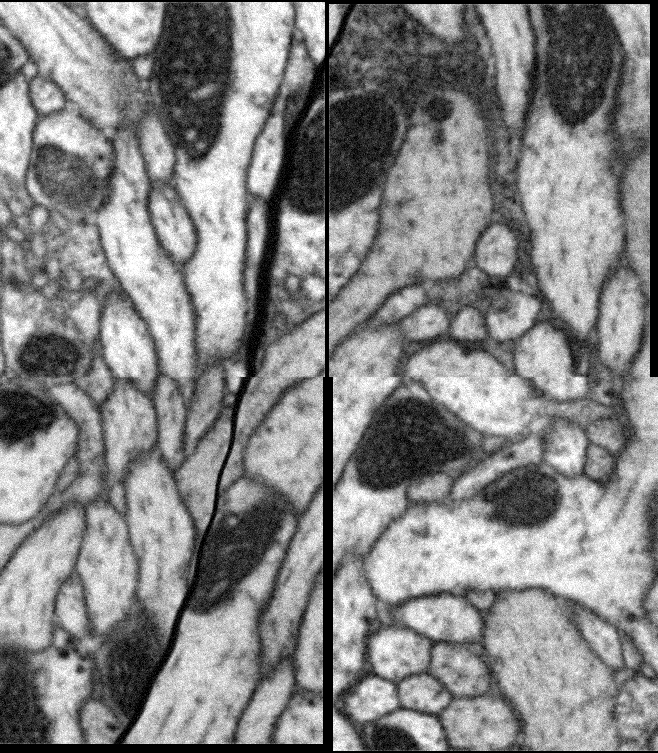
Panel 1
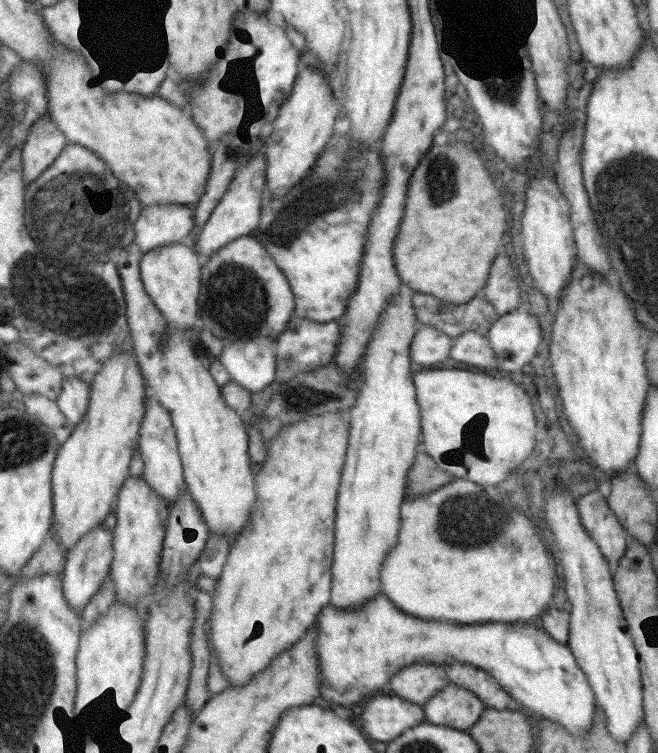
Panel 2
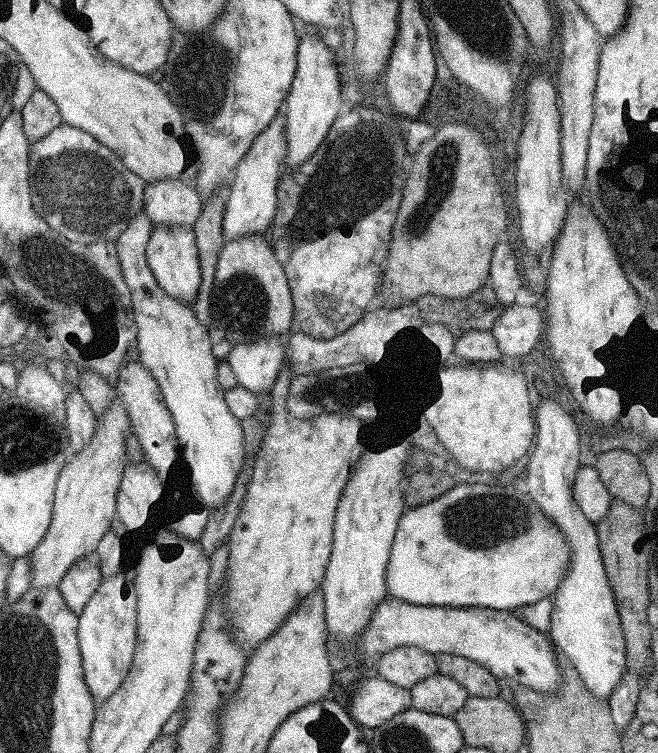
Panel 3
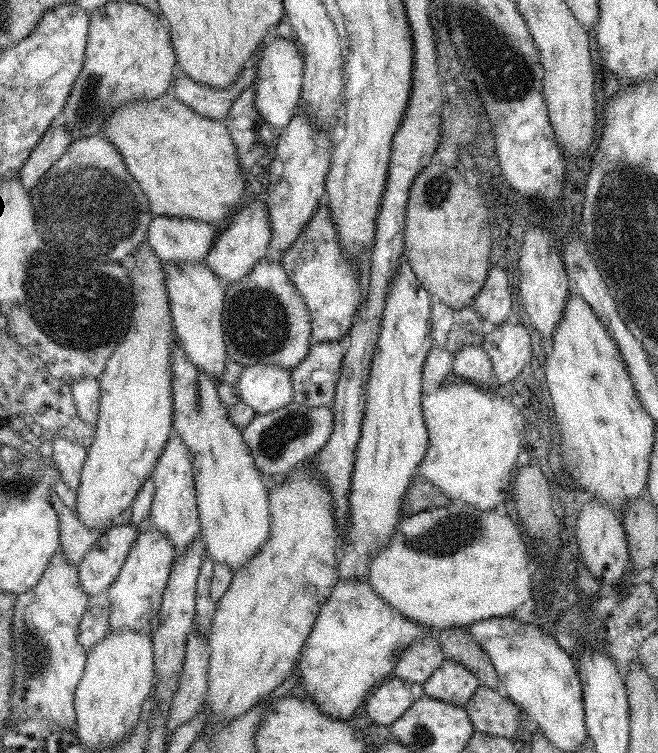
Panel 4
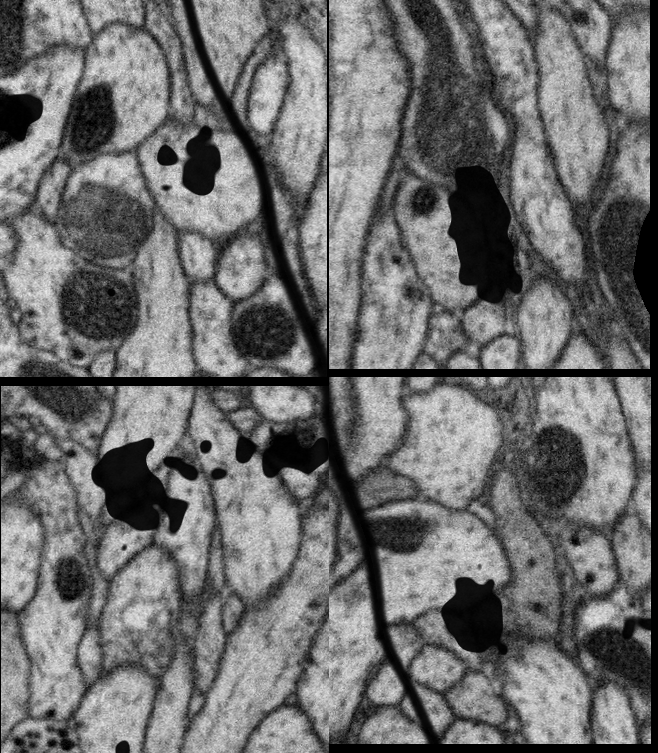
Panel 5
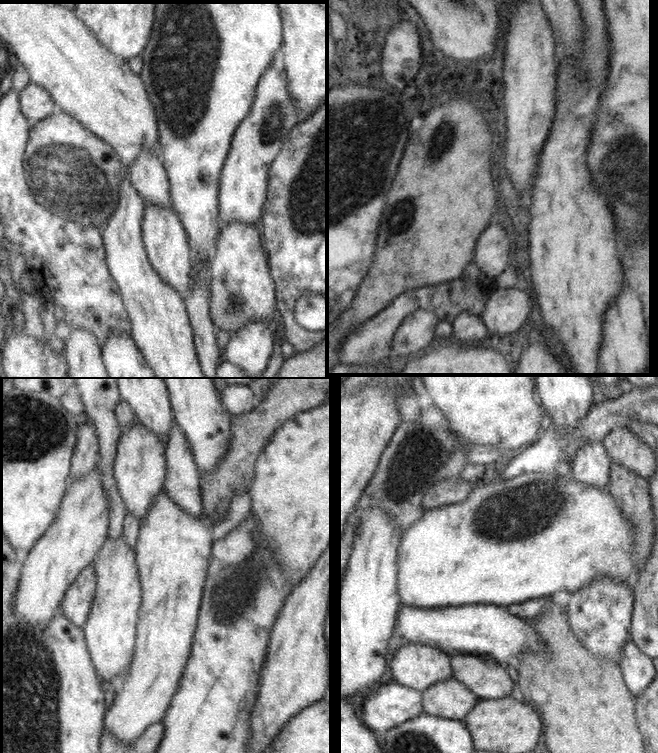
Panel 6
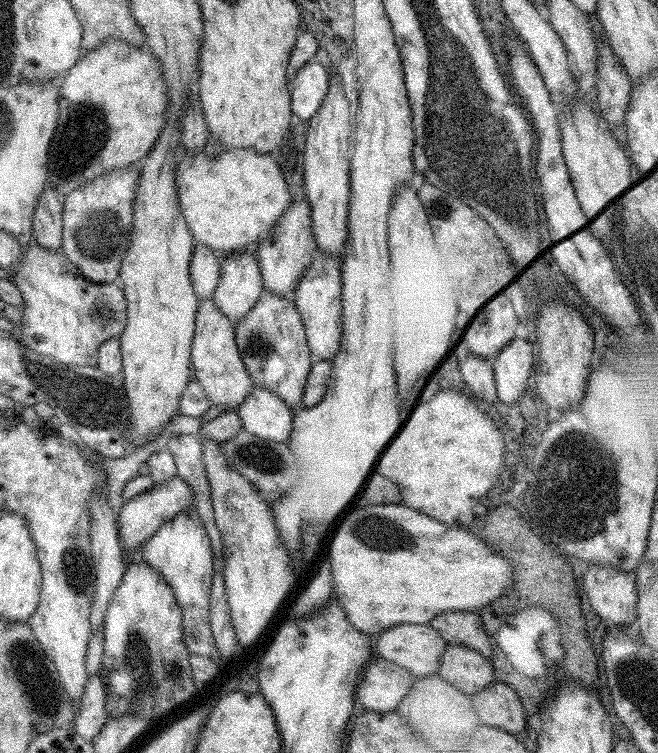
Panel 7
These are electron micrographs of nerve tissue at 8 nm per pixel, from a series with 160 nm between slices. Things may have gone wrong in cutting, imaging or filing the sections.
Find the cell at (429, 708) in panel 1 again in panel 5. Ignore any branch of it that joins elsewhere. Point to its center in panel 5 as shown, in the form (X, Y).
(435, 668)

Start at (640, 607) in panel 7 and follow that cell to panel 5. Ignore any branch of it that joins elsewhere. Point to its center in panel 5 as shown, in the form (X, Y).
(637, 558)

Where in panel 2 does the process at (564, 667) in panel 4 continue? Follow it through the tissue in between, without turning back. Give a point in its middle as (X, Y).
(355, 653)

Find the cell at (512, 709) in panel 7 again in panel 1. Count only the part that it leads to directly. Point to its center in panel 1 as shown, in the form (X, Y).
(484, 725)

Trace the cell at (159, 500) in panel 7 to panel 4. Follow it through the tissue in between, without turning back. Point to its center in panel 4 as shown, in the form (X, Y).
(100, 568)

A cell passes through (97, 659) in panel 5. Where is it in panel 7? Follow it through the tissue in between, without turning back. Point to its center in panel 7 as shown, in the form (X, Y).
(90, 711)

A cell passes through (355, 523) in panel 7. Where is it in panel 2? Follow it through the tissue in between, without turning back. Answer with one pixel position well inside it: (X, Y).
(467, 555)

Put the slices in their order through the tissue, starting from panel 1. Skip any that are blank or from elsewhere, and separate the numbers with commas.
1, 6, 3, 2, 4, 5, 7

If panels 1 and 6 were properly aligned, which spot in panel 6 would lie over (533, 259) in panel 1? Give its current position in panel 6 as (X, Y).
(533, 246)

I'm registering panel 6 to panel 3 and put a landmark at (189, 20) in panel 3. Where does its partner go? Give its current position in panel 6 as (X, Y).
(177, 12)

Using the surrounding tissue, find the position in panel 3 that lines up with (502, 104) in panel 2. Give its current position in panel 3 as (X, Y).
(505, 102)

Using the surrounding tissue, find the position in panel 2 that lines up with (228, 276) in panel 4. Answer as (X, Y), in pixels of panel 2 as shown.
(209, 265)

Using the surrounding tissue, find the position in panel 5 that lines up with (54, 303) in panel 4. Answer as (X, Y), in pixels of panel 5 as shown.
(74, 296)

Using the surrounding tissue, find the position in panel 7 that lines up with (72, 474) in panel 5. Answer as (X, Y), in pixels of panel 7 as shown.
(73, 459)

